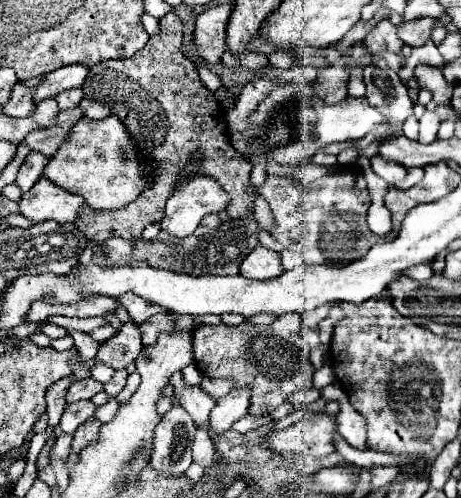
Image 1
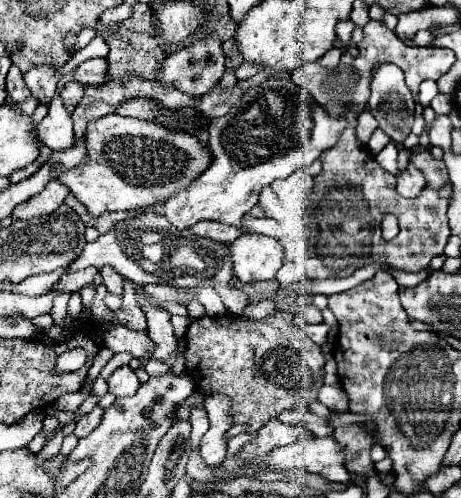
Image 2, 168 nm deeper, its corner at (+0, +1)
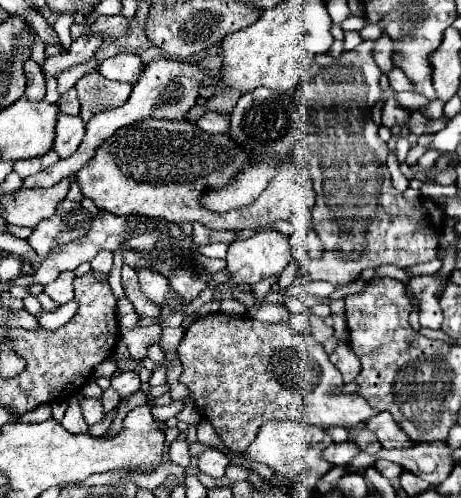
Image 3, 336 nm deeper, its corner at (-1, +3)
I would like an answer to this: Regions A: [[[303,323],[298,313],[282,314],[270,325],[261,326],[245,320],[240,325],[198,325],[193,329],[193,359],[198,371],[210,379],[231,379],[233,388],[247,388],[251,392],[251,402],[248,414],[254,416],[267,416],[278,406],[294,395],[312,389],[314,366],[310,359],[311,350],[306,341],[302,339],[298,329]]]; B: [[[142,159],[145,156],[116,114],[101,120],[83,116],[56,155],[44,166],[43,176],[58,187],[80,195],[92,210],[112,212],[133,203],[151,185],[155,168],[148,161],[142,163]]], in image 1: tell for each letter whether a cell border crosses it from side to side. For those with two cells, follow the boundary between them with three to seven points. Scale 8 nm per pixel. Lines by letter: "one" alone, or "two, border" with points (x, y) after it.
A: one
B: one

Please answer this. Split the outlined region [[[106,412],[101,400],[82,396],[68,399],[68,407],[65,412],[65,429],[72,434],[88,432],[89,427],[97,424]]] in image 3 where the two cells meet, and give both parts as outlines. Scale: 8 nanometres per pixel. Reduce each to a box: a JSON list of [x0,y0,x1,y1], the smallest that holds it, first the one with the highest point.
[[65,396,89,434],[79,396,106,427]]

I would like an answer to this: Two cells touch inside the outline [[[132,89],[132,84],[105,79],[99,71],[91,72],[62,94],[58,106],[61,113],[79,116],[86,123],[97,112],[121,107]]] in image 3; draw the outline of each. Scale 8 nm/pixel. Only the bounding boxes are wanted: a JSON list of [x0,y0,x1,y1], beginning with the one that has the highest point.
[[74,71,133,122],[58,88,81,116]]

